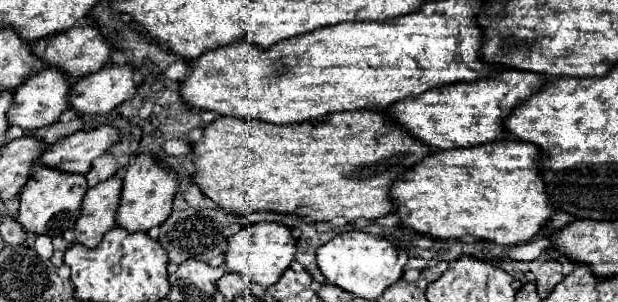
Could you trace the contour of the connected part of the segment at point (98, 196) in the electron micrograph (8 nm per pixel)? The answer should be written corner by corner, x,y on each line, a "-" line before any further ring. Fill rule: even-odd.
107,178
89,188
83,200
81,218
75,224
75,240
87,248
95,248
107,230
115,226
115,212
121,202
123,180

